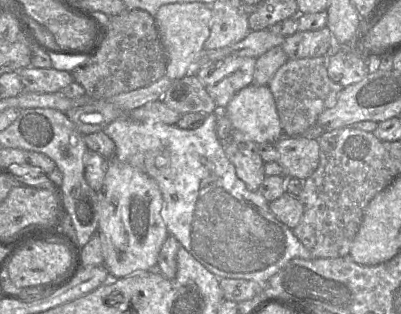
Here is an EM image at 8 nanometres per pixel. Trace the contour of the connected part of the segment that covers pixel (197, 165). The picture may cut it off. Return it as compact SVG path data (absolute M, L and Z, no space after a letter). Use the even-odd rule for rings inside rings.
M216 106L216 111L213 113L209 113L206 115L206 118L203 122L203 124L195 129L182 129L179 128L176 125L168 125L168 124L164 124L161 122L156 122L156 123L139 123L139 122L135 122L133 120L131 120L130 118L128 118L128 114L125 114L125 116L122 116L116 120L114 120L113 122L111 122L107 127L105 127L105 129L103 130L104 133L106 133L109 138L112 139L112 141L115 143L116 146L116 153L115 153L115 159L119 162L123 162L126 164L129 164L141 171L143 171L144 173L146 173L149 177L151 177L152 179L154 179L161 191L162 197L163 197L163 219L166 225L166 228L169 232L170 235L173 235L180 243L181 246L183 246L189 253L191 253L193 255L193 257L199 261L205 268L207 268L211 273L213 273L214 275L216 275L219 279L224 279L224 278L234 278L234 279L247 279L247 280L252 280L254 282L256 282L257 284L259 284L261 286L261 291L262 291L262 286L264 286L266 284L266 282L274 275L276 274L282 267L284 267L291 259L293 258L302 258L302 259L306 259L306 260L310 260L310 259L314 259L315 257L309 252L309 250L297 239L297 237L294 235L293 233L293 229L290 229L288 226L286 226L285 224L283 224L281 221L279 221L274 214L271 212L270 208L269 208L269 203L268 201L258 192L258 191L251 191L247 188L247 186L245 185L245 183L238 178L238 176L236 175L236 170L234 165L231 163L231 161L227 158L218 138L216 135L216 121L217 121L217 106Z

